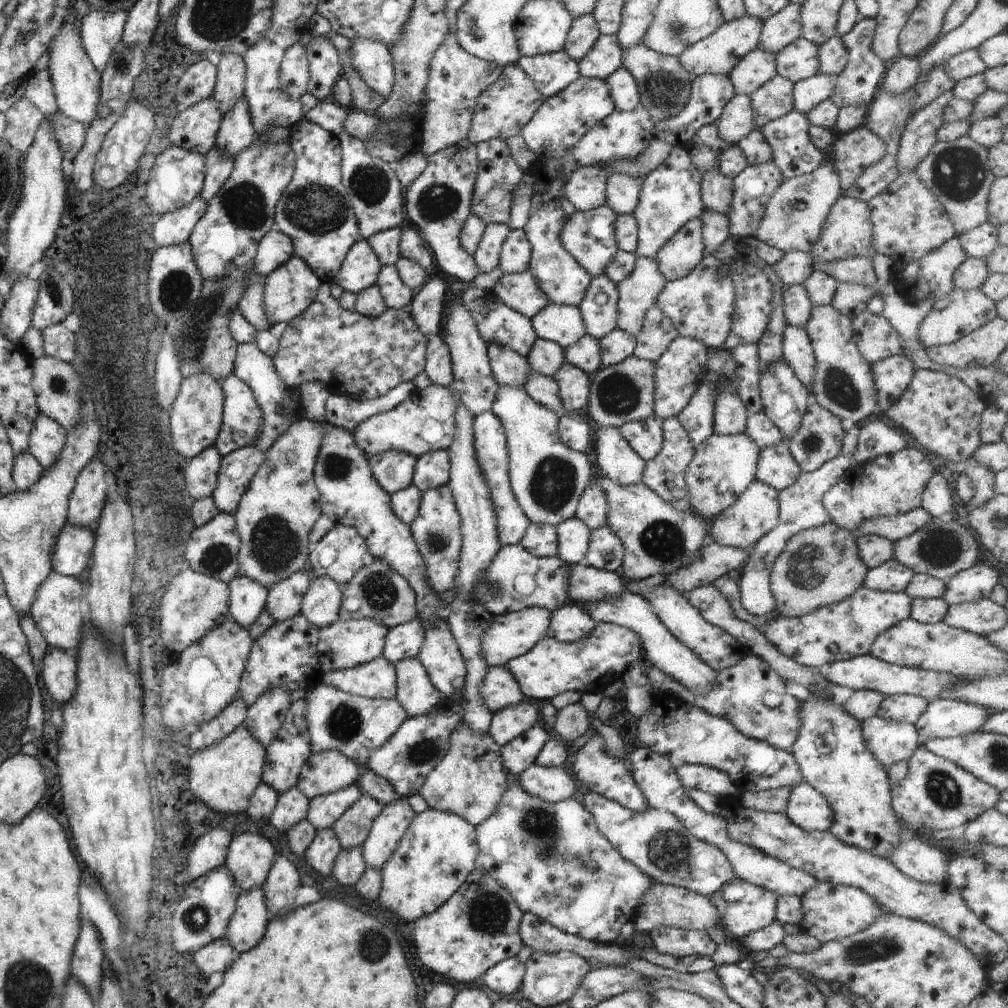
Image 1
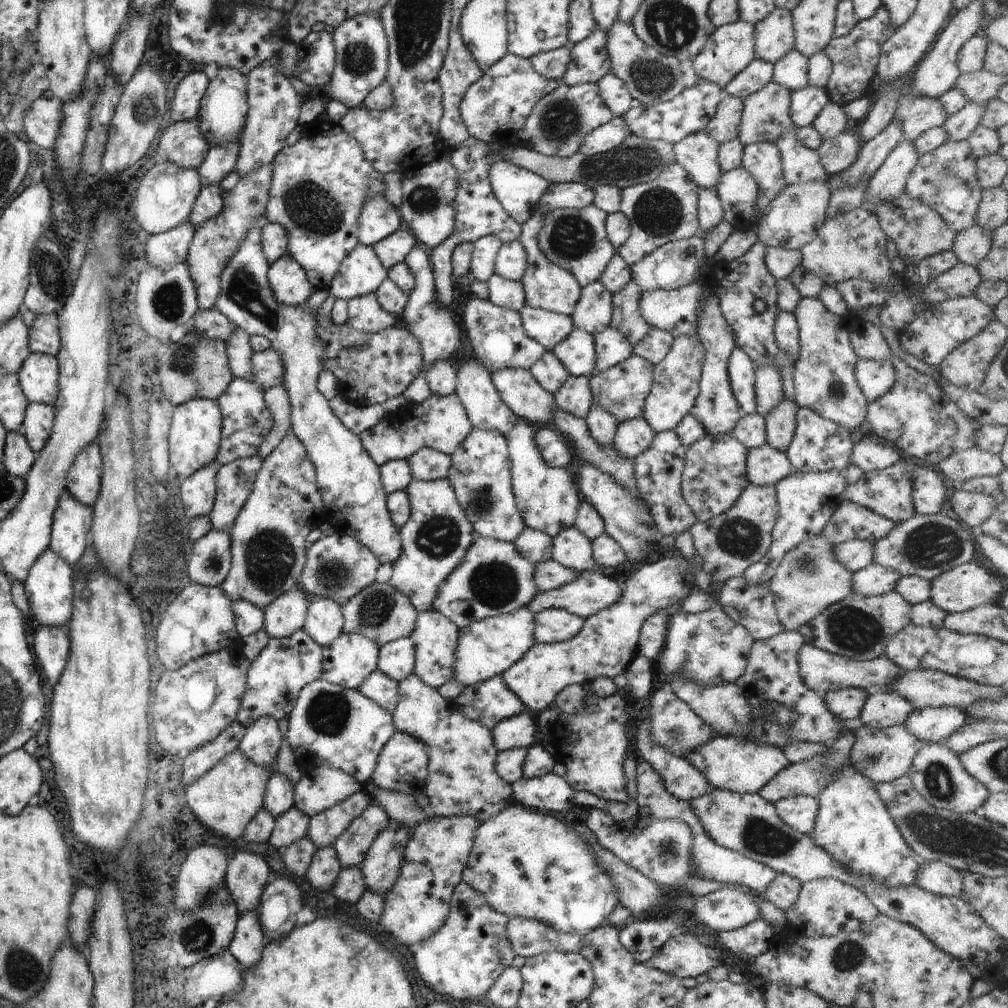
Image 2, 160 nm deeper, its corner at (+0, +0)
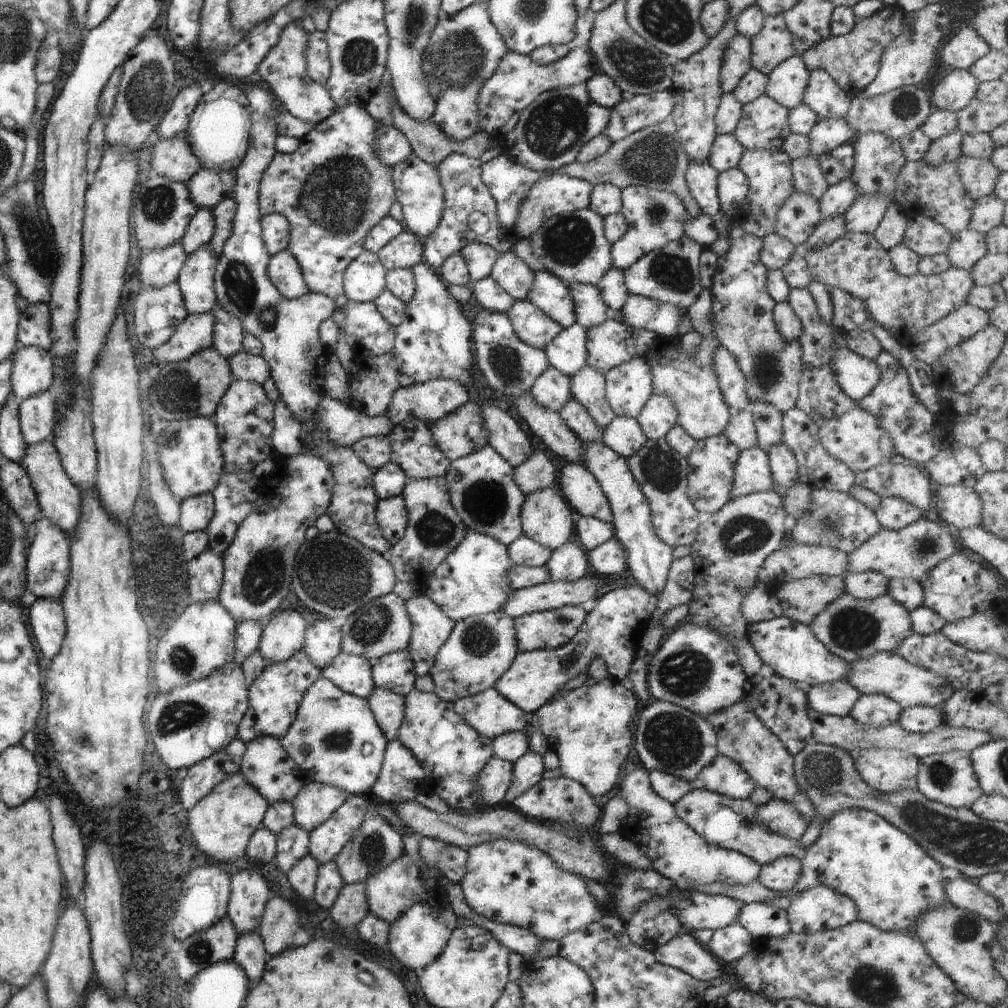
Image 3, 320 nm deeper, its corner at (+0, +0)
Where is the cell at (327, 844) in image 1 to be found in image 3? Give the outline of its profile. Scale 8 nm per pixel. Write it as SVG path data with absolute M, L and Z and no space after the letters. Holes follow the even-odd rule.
M334 861L319 865L316 870L313 900L321 910L331 908L344 885Z

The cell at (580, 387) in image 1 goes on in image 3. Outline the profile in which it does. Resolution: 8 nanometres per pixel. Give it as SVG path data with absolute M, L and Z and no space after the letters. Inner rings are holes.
M575 399L567 401L558 412L563 424L582 443L601 443L602 428L589 416L589 413Z

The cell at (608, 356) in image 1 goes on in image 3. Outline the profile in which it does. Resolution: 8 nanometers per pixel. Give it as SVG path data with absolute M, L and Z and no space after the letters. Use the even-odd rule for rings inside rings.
M613 318L586 330L585 348L588 367L601 374L637 356L633 334Z

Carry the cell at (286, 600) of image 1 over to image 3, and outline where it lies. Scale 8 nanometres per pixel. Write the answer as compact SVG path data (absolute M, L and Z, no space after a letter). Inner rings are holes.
M293 610L277 611L262 622L256 651L269 663L291 658L303 646L305 622Z

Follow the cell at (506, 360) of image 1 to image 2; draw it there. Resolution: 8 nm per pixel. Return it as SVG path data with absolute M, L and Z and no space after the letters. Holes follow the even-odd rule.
M501 369L490 373L490 379L507 408L517 419L530 425L550 426L554 400L536 380L523 369Z

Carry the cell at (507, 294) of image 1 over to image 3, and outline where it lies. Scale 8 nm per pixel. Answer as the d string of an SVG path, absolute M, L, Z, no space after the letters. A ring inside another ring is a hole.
M490 276L470 282L470 293L481 308L506 313L515 302Z

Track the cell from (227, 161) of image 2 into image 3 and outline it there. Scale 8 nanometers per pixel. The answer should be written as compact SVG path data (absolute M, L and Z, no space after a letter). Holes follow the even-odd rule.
M199 169L185 185L196 209L211 210L224 198L233 198L234 171Z

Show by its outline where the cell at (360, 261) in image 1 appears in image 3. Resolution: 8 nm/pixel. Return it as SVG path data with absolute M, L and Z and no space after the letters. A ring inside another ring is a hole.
M363 251L342 272L342 289L346 301L373 302L385 290L386 270L376 253Z

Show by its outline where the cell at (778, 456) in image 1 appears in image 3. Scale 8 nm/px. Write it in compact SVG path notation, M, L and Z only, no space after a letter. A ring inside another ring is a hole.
M759 447L740 450L733 468L729 501L741 495L770 490L771 473L768 454Z

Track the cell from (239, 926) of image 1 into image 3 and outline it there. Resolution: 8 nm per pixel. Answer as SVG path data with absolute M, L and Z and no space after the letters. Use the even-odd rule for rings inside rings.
M257 932L245 933L237 937L232 960L239 965L253 984L261 980L265 958L267 954L263 948L262 938Z

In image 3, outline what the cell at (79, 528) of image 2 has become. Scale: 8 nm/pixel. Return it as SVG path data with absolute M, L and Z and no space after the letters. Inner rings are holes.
M50 439L42 440L34 445L26 445L20 465L29 477L34 490L40 514L47 517L67 538L70 538L77 524L80 511L80 492L70 481L58 459L58 452Z

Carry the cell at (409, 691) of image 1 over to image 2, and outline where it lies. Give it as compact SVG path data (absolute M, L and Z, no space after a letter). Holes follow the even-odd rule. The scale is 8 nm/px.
M411 673L396 686L397 704L392 712L393 726L396 731L408 734L424 744L427 753L427 766L424 790L428 805L435 817L473 817L479 824L495 816L511 802L510 784L503 782L493 768L498 750L493 746L491 731L478 722L463 716L451 701L441 697L433 687L428 687Z

